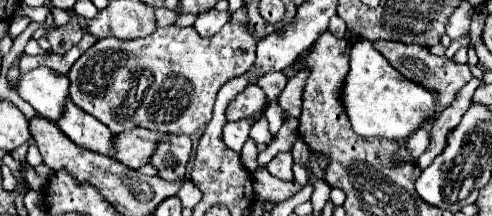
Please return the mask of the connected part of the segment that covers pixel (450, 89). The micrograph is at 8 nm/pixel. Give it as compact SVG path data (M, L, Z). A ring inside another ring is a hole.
M377 40L373 42L373 46L389 60L389 64L399 70L405 78L417 82L417 84L423 84L425 88L431 88L435 92L439 92L439 104L437 104L437 116L439 112L449 106L449 102L455 98L455 94L459 92L459 88L463 84L467 84L473 74L469 70L467 64L457 64L453 60L449 60L447 56L433 56L425 46L419 46L419 44L403 44L403 42L393 42L393 40Z

